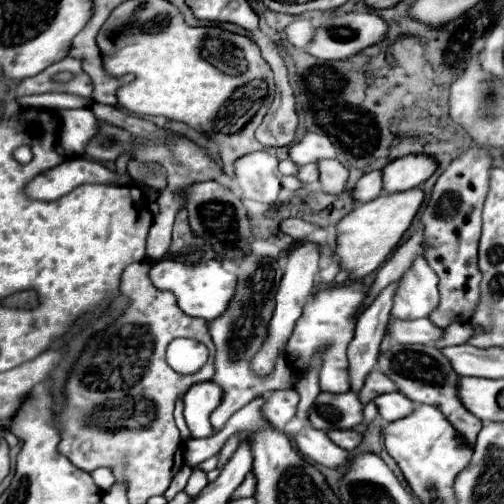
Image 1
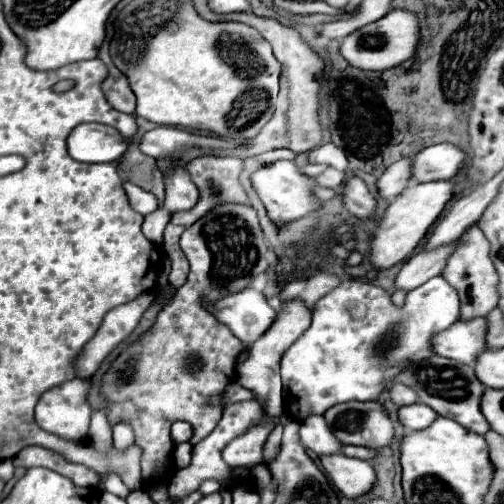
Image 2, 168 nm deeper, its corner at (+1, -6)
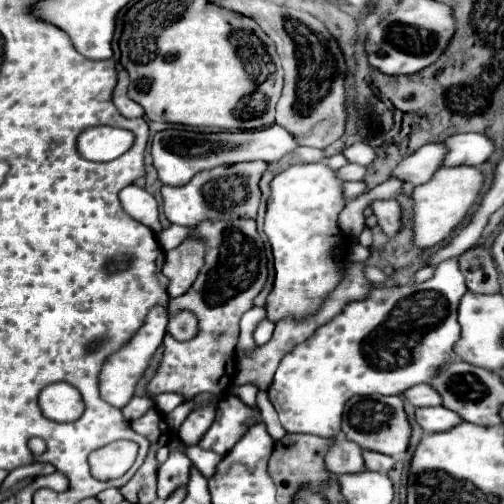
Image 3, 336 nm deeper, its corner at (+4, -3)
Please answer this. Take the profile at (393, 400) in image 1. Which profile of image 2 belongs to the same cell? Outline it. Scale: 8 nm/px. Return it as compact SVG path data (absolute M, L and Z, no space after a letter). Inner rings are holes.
M413 403L413 405L407 405L407 407L399 407L397 417L399 417L399 423L407 431L419 431L423 427L429 427L439 415L423 403Z

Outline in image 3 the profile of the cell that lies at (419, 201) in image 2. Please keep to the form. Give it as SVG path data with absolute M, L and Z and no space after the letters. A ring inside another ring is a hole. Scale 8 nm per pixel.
M454 166L454 168L442 168L422 186L416 186L414 190L414 242L420 248L436 246L442 240L448 240L452 230L460 226L466 216L470 214L470 208L478 200L478 196L484 190L484 174L474 166Z

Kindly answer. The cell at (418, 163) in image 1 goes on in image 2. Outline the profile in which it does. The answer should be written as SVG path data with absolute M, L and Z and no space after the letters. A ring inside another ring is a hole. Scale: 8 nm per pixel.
M441 143L419 151L411 165L411 177L415 183L445 181L455 177L465 167L465 155L459 147Z

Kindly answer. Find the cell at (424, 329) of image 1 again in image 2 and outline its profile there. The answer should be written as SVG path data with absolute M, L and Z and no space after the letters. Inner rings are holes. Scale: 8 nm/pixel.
M485 319L453 323L449 329L431 337L431 351L435 355L467 365L473 365L485 349Z

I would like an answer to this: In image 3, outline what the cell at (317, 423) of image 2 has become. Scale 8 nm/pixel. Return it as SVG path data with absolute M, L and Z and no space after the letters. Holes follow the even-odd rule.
M332 438L336 444L332 444L332 452L328 452L328 470L336 476L340 474L358 474L364 472L364 458L362 448L358 444L352 444L346 438Z

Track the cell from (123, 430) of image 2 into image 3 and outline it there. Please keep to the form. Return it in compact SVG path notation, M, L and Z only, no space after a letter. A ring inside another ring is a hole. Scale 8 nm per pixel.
M134 396L122 412L124 412L124 418L126 418L126 420L134 420L136 416L146 414L148 408L152 408L152 406L154 406L152 398L148 398L148 396Z

